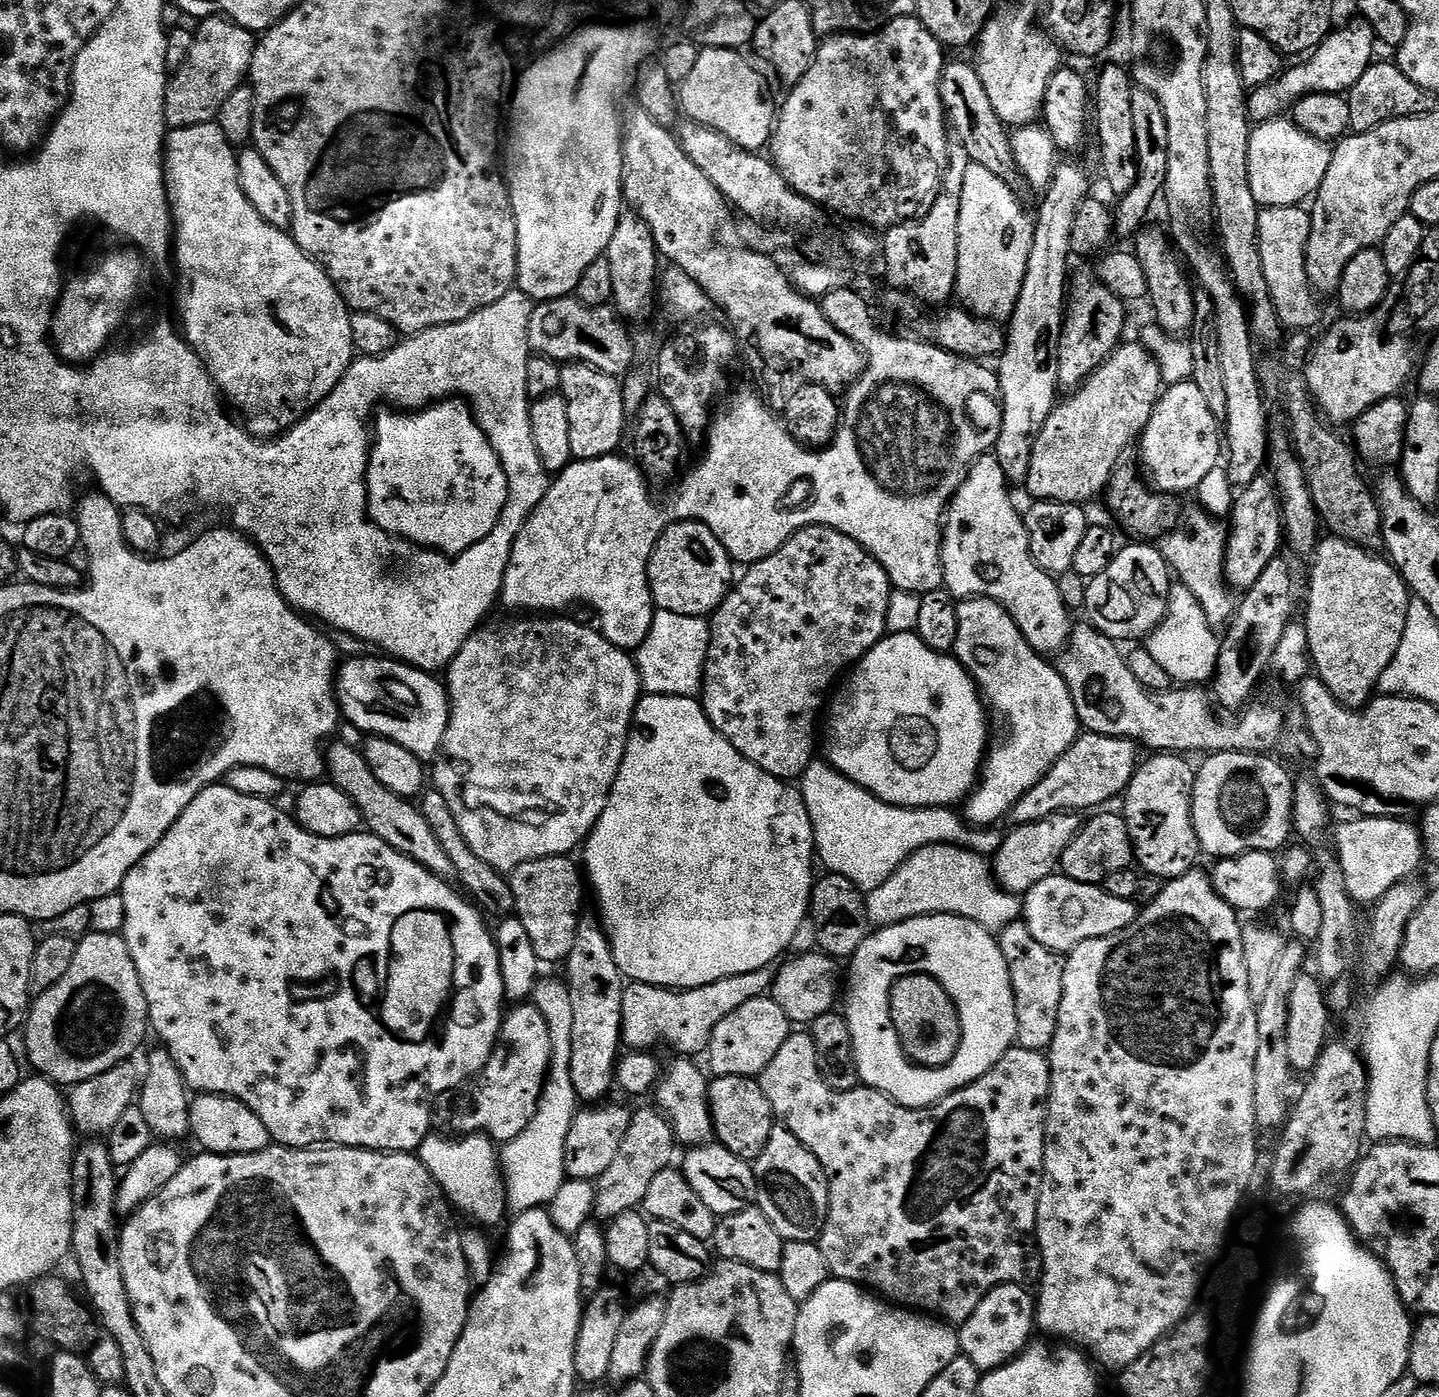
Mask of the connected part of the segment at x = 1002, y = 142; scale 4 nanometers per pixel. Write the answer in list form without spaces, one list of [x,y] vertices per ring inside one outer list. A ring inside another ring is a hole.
[[[966,59],[945,63],[944,73],[940,79],[940,93],[944,99],[945,109],[950,113],[950,128],[958,139],[959,147],[966,150],[969,161],[978,166],[986,166],[995,176],[1015,181],[1018,176],[1018,163],[1012,149],[1010,128],[995,113],[994,105],[986,94],[981,78],[973,65]]]

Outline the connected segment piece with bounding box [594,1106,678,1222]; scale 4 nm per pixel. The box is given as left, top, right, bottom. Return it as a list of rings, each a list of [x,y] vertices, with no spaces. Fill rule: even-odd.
[[[655,1107],[636,1108],[632,1113],[630,1130],[626,1130],[626,1138],[622,1138],[622,1146],[618,1149],[618,1155],[614,1162],[595,1181],[596,1205],[595,1215],[601,1221],[612,1220],[618,1214],[639,1209],[646,1198],[646,1189],[649,1188],[651,1180],[662,1174],[673,1163],[672,1155],[678,1149],[678,1141],[672,1123],[664,1117],[664,1113]]]

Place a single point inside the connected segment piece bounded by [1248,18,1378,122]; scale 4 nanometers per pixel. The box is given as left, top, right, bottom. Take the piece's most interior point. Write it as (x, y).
(1342, 57)

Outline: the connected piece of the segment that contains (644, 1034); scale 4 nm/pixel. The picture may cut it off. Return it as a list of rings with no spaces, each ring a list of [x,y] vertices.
[[[772,968],[754,970],[750,974],[738,974],[730,978],[722,978],[718,982],[710,982],[701,988],[660,988],[656,984],[629,983],[624,990],[623,1043],[632,1050],[652,1050],[661,1040],[669,1044],[676,1054],[688,1058],[696,1058],[707,1053],[708,1043],[714,1034],[714,1026],[734,1014],[746,1002],[754,1002],[754,998],[765,995],[773,984]]]

